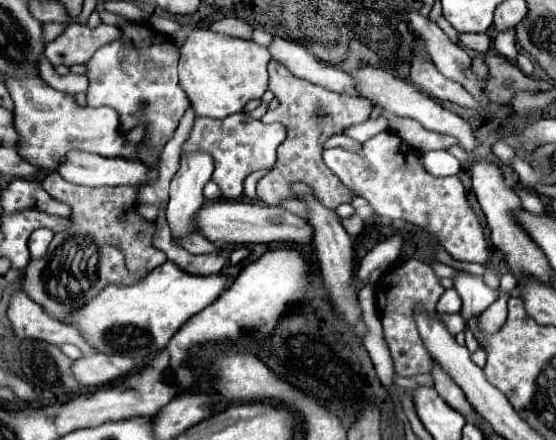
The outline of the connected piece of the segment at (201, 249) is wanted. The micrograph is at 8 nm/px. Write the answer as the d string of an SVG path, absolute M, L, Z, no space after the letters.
M194 235L194 239L186 239L186 243L180 243L182 247L186 247L190 253L210 253L210 251L218 251L218 247L214 243L210 243L206 237L202 235Z

